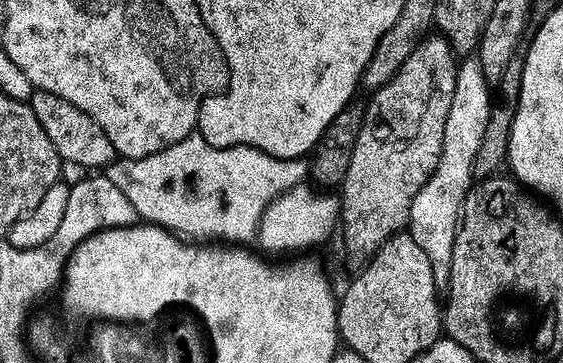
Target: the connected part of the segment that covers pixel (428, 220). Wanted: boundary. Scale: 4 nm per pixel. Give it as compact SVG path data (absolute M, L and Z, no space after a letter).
M477 63L462 64L454 78L452 106L448 110L448 122L444 122L444 142L438 169L430 180L416 194L410 211L408 235L428 254L432 262L435 284L442 286L450 279L452 246L458 233L458 221L462 215L462 203L470 193L474 175L474 159L480 150L485 127L492 113L490 106L490 88L486 75Z

